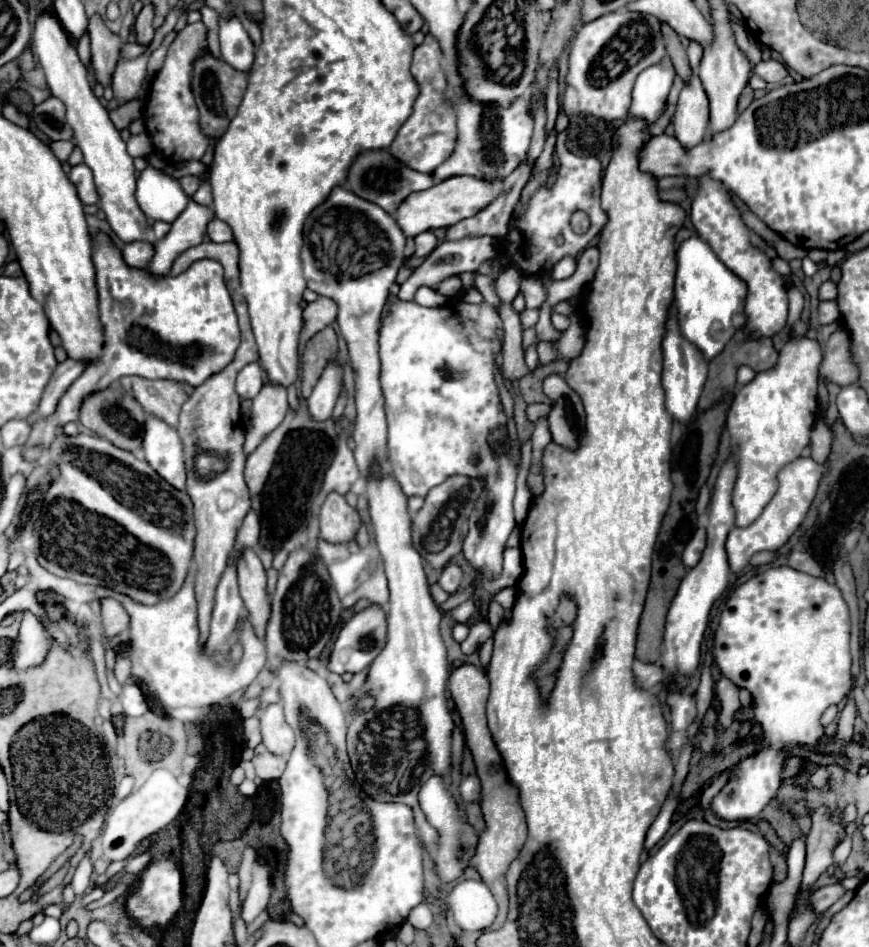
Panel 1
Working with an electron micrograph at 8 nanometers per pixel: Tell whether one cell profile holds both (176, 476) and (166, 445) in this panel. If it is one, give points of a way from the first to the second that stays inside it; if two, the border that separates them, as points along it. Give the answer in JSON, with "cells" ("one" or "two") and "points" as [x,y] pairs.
{"cells":"one","points":[[173,461]]}

